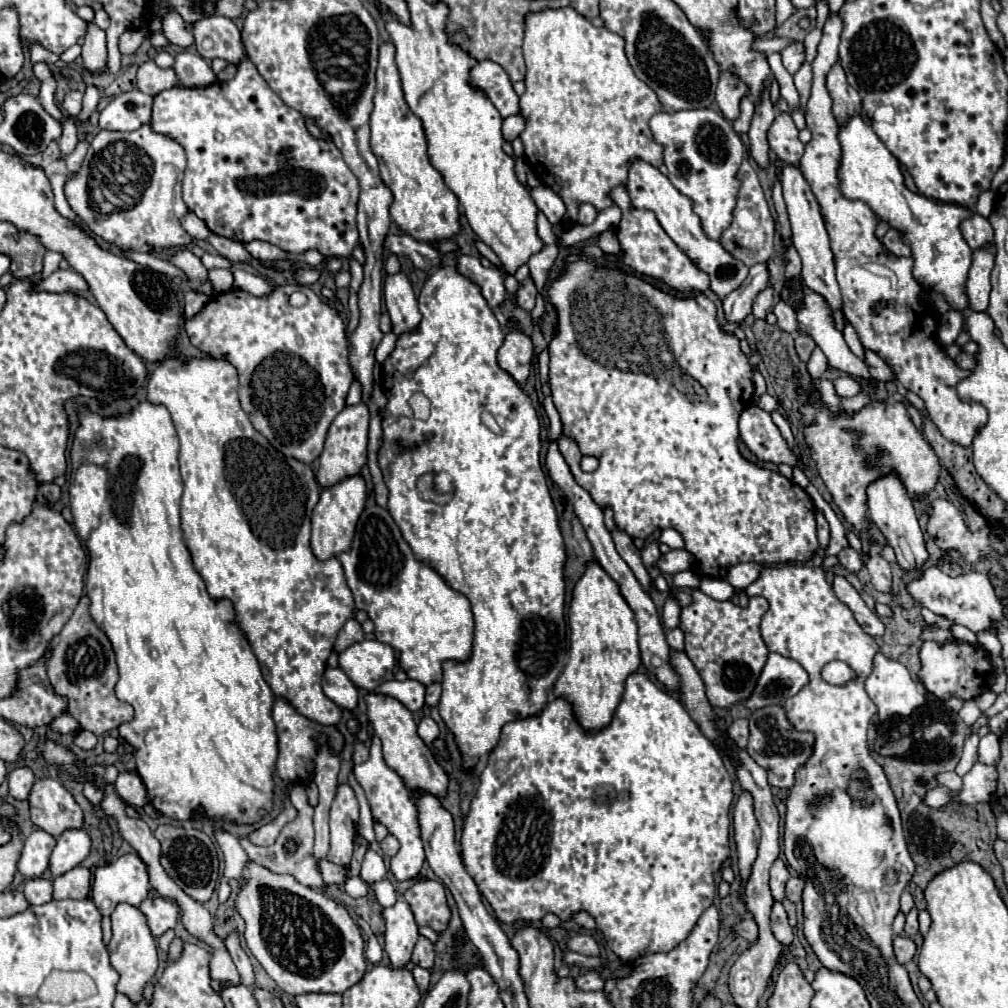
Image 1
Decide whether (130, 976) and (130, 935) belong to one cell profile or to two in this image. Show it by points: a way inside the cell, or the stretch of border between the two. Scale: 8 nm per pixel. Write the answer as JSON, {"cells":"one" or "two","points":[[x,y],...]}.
{"cells":"one","points":[[131,956]]}

